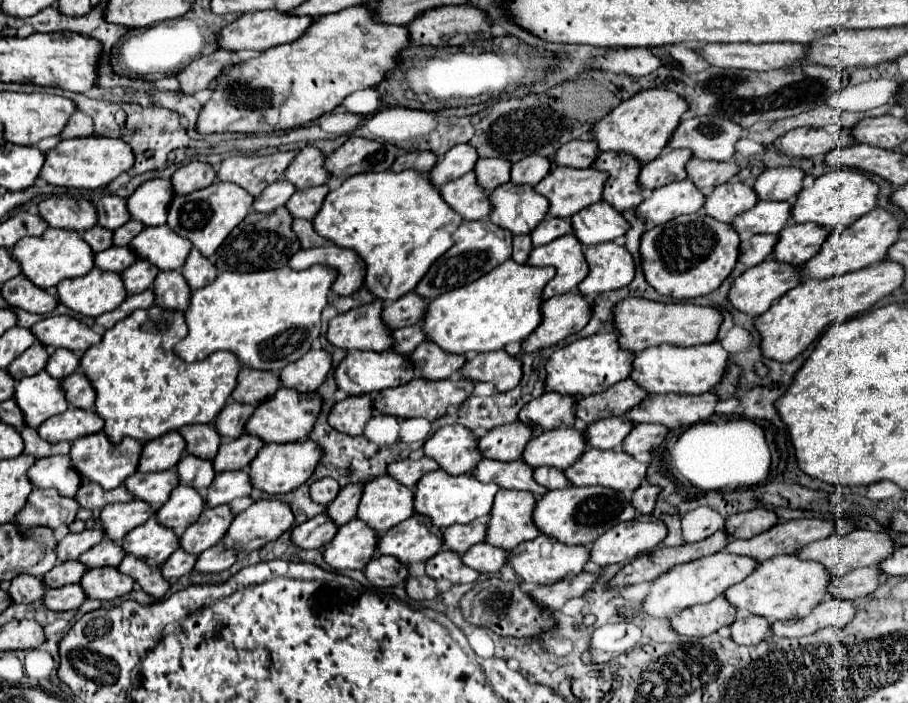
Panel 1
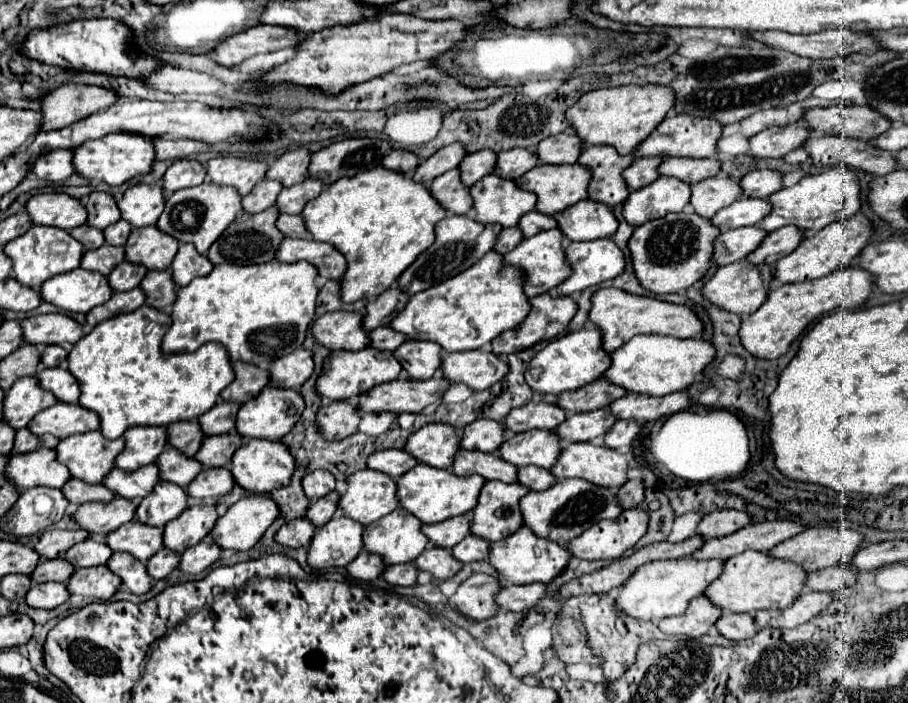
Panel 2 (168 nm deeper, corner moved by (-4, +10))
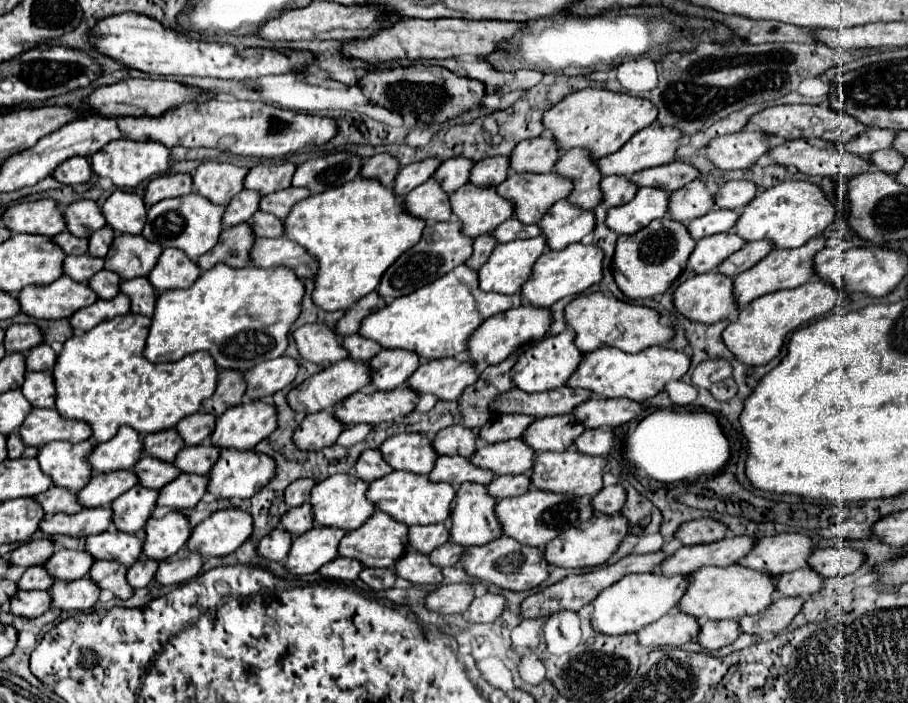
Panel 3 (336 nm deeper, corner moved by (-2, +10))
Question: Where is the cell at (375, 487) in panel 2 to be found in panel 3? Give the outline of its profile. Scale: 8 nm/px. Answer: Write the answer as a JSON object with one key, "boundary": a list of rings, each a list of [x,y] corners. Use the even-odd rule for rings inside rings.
{"boundary":[[[335,475],[335,477],[327,477],[327,481],[317,483],[309,497],[313,505],[315,521],[327,527],[339,527],[347,531],[359,529],[377,511],[375,505],[367,499],[367,489],[369,489],[369,483],[355,475]]]}

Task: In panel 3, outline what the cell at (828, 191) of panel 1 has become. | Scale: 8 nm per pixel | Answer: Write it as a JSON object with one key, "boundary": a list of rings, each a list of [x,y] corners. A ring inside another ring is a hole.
{"boundary":[[[783,181],[759,193],[741,213],[735,229],[745,241],[771,239],[777,249],[793,249],[805,245],[811,237],[821,235],[835,219],[837,205],[811,181]]]}

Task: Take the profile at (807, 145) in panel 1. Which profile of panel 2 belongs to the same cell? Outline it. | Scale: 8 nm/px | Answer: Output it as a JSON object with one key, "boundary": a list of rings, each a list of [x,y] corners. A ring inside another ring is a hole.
{"boundary":[[[785,125],[785,127],[769,127],[753,137],[749,137],[749,157],[759,159],[779,159],[789,151],[801,147],[809,135],[805,125]]]}

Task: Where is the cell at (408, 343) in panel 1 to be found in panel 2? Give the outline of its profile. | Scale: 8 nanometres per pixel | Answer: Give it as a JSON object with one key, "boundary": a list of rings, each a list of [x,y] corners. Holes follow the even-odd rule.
{"boundary":[[[377,327],[369,331],[369,339],[371,339],[371,345],[381,351],[395,351],[405,341],[405,337],[393,333],[393,329],[387,329],[387,327]]]}

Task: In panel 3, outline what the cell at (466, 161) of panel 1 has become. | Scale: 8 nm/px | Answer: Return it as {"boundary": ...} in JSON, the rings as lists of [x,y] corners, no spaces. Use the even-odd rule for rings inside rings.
{"boundary":[[[423,159],[417,163],[411,163],[407,167],[403,167],[395,179],[395,187],[393,191],[401,197],[405,197],[411,189],[419,187],[421,183],[425,183],[441,165],[441,159]]]}

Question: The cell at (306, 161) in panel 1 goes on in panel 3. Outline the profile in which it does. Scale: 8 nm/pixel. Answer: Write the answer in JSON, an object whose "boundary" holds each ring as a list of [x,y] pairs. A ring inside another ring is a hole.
{"boundary":[[[283,161],[275,165],[257,165],[245,177],[245,189],[255,189],[261,195],[287,189],[291,185],[295,169],[297,165],[291,161]]]}

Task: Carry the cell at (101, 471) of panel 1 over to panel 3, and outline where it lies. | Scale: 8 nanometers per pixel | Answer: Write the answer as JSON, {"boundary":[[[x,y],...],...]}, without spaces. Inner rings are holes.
{"boundary":[[[87,439],[81,443],[55,441],[41,447],[37,459],[45,473],[53,477],[55,485],[67,487],[71,491],[81,491],[91,479],[89,453],[93,451],[95,441]]]}

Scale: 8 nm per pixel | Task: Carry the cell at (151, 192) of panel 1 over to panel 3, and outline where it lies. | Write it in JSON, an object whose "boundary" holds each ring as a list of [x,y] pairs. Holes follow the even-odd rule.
{"boundary":[[[117,189],[105,201],[103,215],[107,219],[107,225],[113,227],[117,233],[137,235],[143,231],[147,219],[147,207],[139,195]]]}

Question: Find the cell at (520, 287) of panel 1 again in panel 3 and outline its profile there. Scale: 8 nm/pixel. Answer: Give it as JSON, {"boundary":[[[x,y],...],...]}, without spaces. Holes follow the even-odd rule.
{"boundary":[[[459,265],[445,277],[439,277],[439,281],[403,295],[387,307],[371,313],[371,317],[365,317],[359,333],[379,341],[385,349],[409,349],[427,359],[457,357],[469,347],[471,335],[483,321],[519,305],[519,295],[481,291],[479,273],[467,265]]]}

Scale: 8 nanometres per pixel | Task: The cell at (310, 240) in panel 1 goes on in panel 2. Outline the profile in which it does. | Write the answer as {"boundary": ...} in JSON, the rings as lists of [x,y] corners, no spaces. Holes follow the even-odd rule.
{"boundary":[[[279,215],[277,217],[277,229],[285,237],[293,237],[293,239],[309,237],[309,233],[305,231],[305,221],[301,215]]]}

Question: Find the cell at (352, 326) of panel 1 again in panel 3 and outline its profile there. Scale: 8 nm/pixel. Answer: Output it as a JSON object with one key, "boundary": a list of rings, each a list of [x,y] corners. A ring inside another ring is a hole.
{"boundary":[[[307,323],[293,331],[293,339],[297,341],[299,353],[319,365],[329,365],[349,357],[349,351],[343,347],[341,337],[333,327],[325,323]]]}

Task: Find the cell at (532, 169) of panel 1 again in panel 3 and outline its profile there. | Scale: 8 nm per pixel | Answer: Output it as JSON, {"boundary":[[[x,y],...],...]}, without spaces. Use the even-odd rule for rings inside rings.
{"boundary":[[[487,157],[483,161],[475,163],[475,169],[471,171],[471,183],[487,187],[487,185],[499,185],[505,181],[505,175],[511,167],[509,157]]]}

